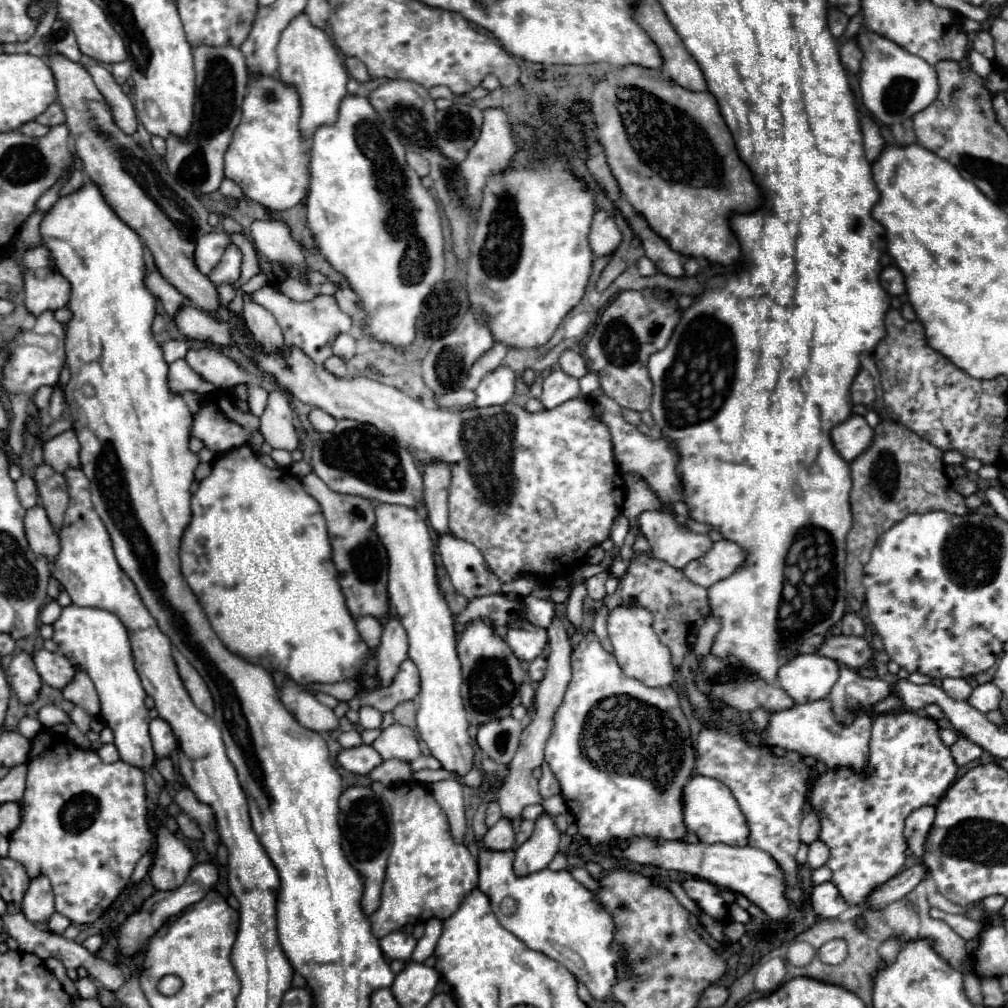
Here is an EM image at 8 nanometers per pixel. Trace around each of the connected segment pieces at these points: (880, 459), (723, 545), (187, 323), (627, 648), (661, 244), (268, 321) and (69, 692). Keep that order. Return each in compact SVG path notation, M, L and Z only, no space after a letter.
M880 422L874 428L874 438L870 446L850 462L852 474L852 492L850 506L854 526L846 536L846 592L854 596L858 602L864 602L864 586L862 586L862 570L866 560L870 560L870 552L882 536L882 532L890 530L896 522L906 518L912 512L930 512L944 510L950 514L966 514L966 498L950 488L950 482L944 474L944 452L934 448L928 440L910 432L906 426L898 422Z
M722 540L722 542L714 542L714 546L706 552L706 556L692 560L684 568L684 574L694 584L702 588L710 588L718 580L724 580L726 576L742 568L744 562L746 562L746 550L734 542Z
M190 304L182 306L176 312L174 322L178 326L178 332L190 340L200 340L200 342L214 344L214 346L230 346L232 344L228 324L218 322L208 312L202 312L200 308L194 308Z
M620 604L608 614L606 626L608 626L608 636L612 638L614 658L618 660L622 672L630 678L642 680L642 684L650 688L664 688L672 684L676 670L670 660L670 650L658 640L652 622L654 622L654 614L650 610L630 604Z
M638 216L632 224L632 230L642 238L642 246L646 256L656 264L658 272L668 274L672 278L682 278L684 276L684 262L678 252L674 252L662 238L658 238L646 224L642 216Z
M242 294L242 300L244 300L242 318L248 330L252 332L254 340L264 348L264 352L276 352L284 348L284 338L274 316L260 304L254 304L250 294Z
M74 666L76 674L74 678L70 680L70 684L62 690L64 698L74 702L76 706L82 706L88 714L92 716L98 716L100 712L100 702L98 702L98 694L96 694L96 688L90 680L90 676L80 668L80 666Z

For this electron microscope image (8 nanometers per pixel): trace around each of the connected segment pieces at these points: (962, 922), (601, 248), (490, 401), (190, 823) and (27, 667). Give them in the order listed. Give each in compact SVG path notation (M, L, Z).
M936 910L936 918L944 920L966 941L978 936L983 928L981 922L972 920L964 914L947 914L940 910Z
M598 210L594 214L594 222L590 228L590 246L596 256L606 256L618 248L622 234L614 222L614 218L606 210Z
M502 364L482 378L478 388L474 390L476 392L474 404L478 408L506 404L514 398L514 386L516 386L516 374L506 364Z
M180 814L180 816L176 816L176 822L178 822L178 826L180 826L180 832L182 832L186 838L190 838L190 840L202 840L202 832L200 832L198 824L196 824L190 816Z
M26 652L16 654L6 672L8 672L8 682L10 682L16 698L22 704L32 704L38 700L42 680L34 668L30 654L26 654Z

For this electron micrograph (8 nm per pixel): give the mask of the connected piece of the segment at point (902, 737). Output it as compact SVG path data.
M886 712L878 714L872 722L870 754L866 766L856 772L852 768L826 768L816 776L810 788L808 802L812 812L820 818L820 840L828 846L830 858L826 866L832 870L832 884L840 890L848 904L862 904L862 900L880 884L896 876L906 862L906 840L902 834L904 820L910 812L922 806L936 806L954 782L958 766L950 754L950 748L938 736L936 720L918 716L916 712Z

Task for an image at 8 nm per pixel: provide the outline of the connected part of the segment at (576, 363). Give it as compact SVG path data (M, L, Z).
M564 350L558 360L558 366L560 366L560 370L564 370L566 374L570 374L574 378L582 378L588 372L586 360L576 350Z

